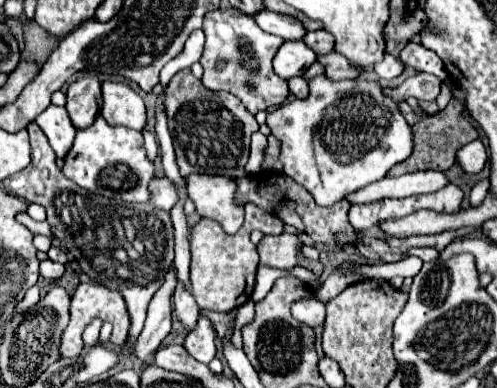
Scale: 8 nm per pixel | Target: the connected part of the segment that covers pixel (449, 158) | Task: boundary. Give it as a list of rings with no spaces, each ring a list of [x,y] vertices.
[[[451,99],[449,105],[443,111],[439,111],[435,115],[429,115],[429,117],[415,115],[413,109],[407,103],[399,103],[399,109],[401,109],[403,117],[407,119],[407,123],[411,125],[411,129],[413,129],[415,145],[413,145],[411,157],[407,157],[407,161],[403,161],[403,163],[395,165],[393,169],[389,169],[387,177],[397,177],[397,175],[403,175],[403,173],[409,173],[409,171],[417,171],[417,169],[419,171],[423,171],[423,169],[439,169],[439,171],[445,171],[445,169],[449,169],[455,163],[457,149],[463,147],[465,143],[477,139],[477,131],[465,119],[463,109],[461,109],[461,103],[457,99]]]

